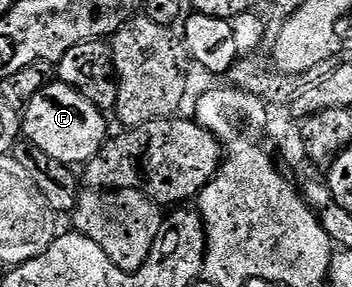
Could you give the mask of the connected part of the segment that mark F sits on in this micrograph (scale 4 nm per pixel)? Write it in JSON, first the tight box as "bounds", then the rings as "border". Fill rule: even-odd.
{"bounds":[22,82,109,166],"border":[[[61,82],[49,83],[22,109],[22,136],[37,148],[41,157],[65,166],[87,165],[109,139],[105,113],[80,92]]]}

